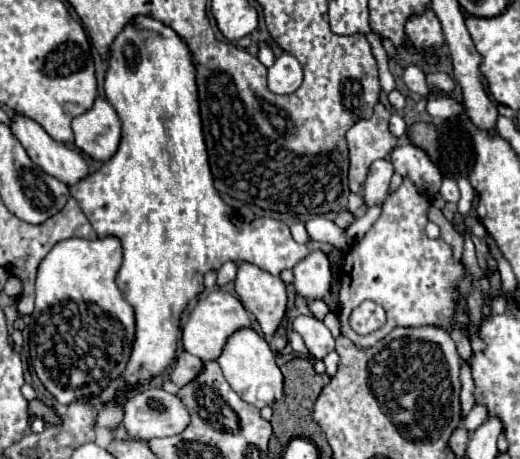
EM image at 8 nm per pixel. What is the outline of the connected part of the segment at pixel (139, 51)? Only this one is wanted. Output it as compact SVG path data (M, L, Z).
M138 16L118 34L110 52L112 56L108 60L104 90L108 102L120 116L122 140L118 152L104 162L98 172L70 186L70 194L80 202L98 238L116 236L122 242L124 260L116 274L116 284L124 292L124 298L130 302L136 316L132 354L120 376L126 388L118 390L118 396L114 396L110 404L98 406L98 416L94 420L94 426L112 431L121 426L124 414L122 400L138 390L146 380L162 376L174 364L182 312L192 298L204 292L206 272L218 270L224 262L234 258L234 262L252 262L278 276L284 268L294 268L296 262L300 262L310 250L304 244L294 242L288 226L278 220L256 218L250 224L234 220L230 206L226 206L214 190L198 112L194 64L190 60L188 46L172 28L154 18Z

